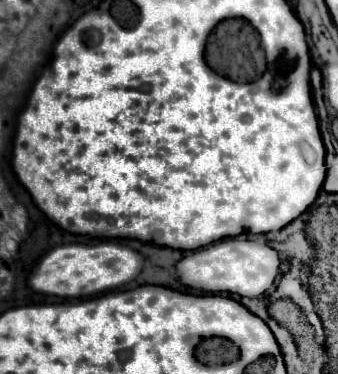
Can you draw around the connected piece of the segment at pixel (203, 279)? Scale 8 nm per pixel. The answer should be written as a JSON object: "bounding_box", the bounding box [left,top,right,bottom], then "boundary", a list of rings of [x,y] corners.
{"bounding_box":[176,233,280,297],"boundary":[[[244,233],[236,237],[218,240],[204,249],[192,251],[176,263],[176,277],[182,285],[208,291],[208,293],[232,293],[240,297],[258,297],[274,281],[280,259],[274,249],[268,247],[266,235]]]}

